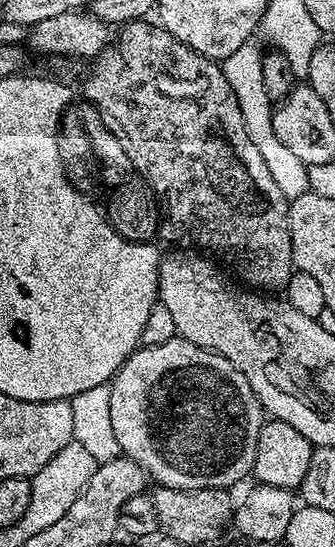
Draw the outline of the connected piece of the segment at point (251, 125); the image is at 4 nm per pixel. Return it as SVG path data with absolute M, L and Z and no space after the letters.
M245 44L242 48L238 48L238 52L223 59L224 75L242 108L242 116L246 120L250 140L254 140L254 144L258 144L258 152L262 152L262 160L266 160L266 168L270 168L270 176L274 176L278 188L282 188L282 196L291 200L309 193L309 166L302 160L298 160L298 156L294 156L294 152L290 152L290 148L286 148L286 144L282 144L282 140L278 140L278 136L274 132L272 123L274 106L263 86L262 50L252 45Z

